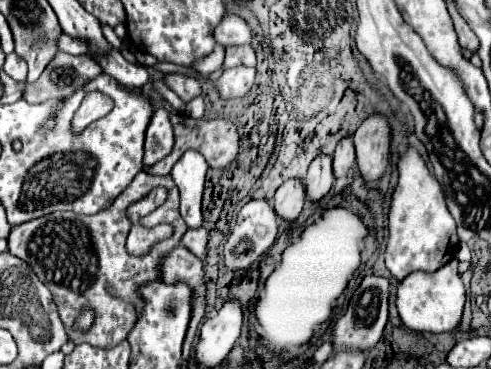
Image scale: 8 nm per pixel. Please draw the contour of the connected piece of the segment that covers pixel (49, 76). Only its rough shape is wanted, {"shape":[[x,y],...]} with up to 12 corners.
{"shape":[[60,52],[22,100],[68,98],[100,72],[90,56]]}

